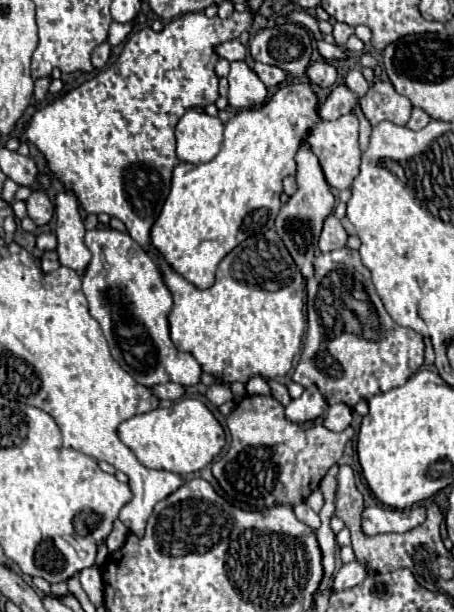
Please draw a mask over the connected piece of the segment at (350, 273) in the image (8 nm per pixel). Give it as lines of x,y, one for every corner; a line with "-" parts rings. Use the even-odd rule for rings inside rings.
349,248
319,254
315,276
307,280
307,344
293,382
305,388
317,384
329,404
345,402
355,408
359,400
403,386
423,366
423,336
393,322
383,302
367,294
365,284
373,284
371,272
361,264
359,252

